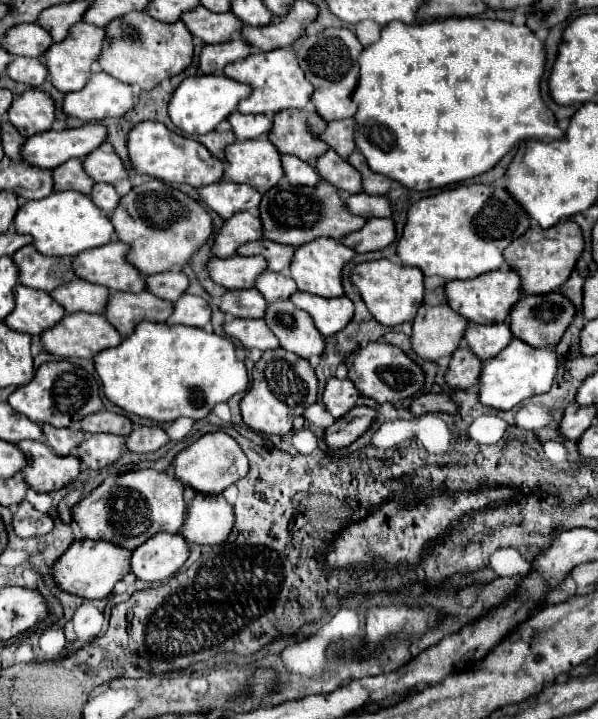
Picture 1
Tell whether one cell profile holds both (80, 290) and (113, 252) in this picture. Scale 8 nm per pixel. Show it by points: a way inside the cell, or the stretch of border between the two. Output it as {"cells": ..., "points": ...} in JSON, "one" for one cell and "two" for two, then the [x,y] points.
{"cells":"two","points":[[77,276],[81,277],[81,280],[91,281],[93,284],[104,286],[105,288],[109,289],[109,292]]}

